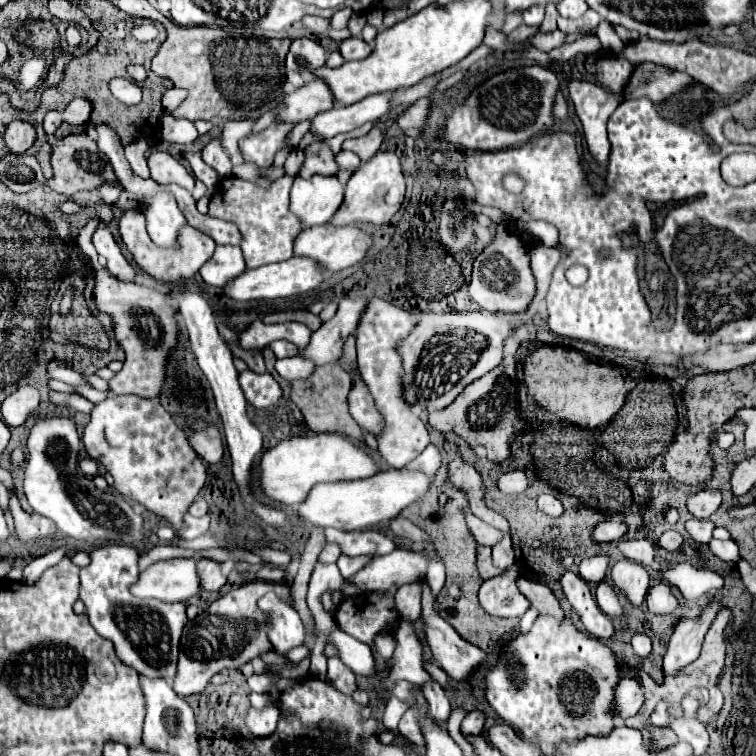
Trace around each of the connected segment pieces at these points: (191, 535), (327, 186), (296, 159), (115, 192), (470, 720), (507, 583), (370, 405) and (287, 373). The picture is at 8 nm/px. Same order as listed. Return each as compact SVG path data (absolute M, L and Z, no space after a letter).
M186 514L184 516L184 530L180 532L180 538L182 540L194 540L194 538L198 538L200 534L204 534L206 530L208 530L208 524L210 524L210 516L206 514L206 516L202 516L202 518L194 518L194 516L190 516L190 514Z
M312 176L308 180L304 178L296 178L294 186L292 186L292 202L290 202L290 210L294 216L298 216L298 220L302 222L302 228L310 228L316 224L326 224L330 222L330 218L336 214L336 210L340 208L344 198L344 186L332 176L332 178L324 178L324 176Z
M299 147L293 148L284 164L286 175L296 178L304 160L303 149Z
M100 186L98 192L100 192L100 196L102 196L102 200L104 200L106 204L114 204L114 202L118 200L122 188L118 188L118 186Z
M468 712L466 718L462 720L462 734L464 736L478 736L482 734L482 728L484 728L484 714L482 712Z
M510 566L500 576L486 580L478 592L482 608L492 616L502 616L502 618L522 616L530 608L530 602L516 588L518 578L520 578L518 566Z
M358 378L356 384L352 386L350 396L348 396L348 402L350 402L350 414L352 414L352 418L354 418L362 428L366 428L370 434L376 436L376 430L380 430L382 418L376 414L372 396L368 394L368 388L364 386L364 382L360 382L360 378Z
M292 356L292 358L284 358L275 363L275 369L284 380L308 380L314 372L314 364L302 356Z

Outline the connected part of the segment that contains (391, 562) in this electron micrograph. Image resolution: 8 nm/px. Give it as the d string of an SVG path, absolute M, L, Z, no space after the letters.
M396 548L386 556L376 556L372 558L370 564L366 564L360 572L352 576L352 584L356 584L362 592L368 590L388 590L388 586L404 586L412 582L422 582L428 570L428 564L436 560L436 552L416 552L416 550L406 550L406 548Z

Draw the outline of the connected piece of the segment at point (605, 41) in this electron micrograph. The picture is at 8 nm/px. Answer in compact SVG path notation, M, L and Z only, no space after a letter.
M602 20L602 22L598 24L596 36L600 38L602 48L604 48L606 52L614 52L614 54L618 54L618 52L624 48L623 41L620 39L620 36L616 34L614 26L608 24L606 20Z

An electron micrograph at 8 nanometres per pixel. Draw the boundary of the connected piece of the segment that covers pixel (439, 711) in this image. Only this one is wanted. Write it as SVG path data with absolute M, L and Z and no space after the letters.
M436 682L422 684L422 694L424 694L424 698L426 698L428 704L430 704L430 710L428 710L428 712L430 712L432 716L436 716L440 724L446 722L448 716L450 716L450 702L448 702L448 698L446 698L442 686L436 684Z

